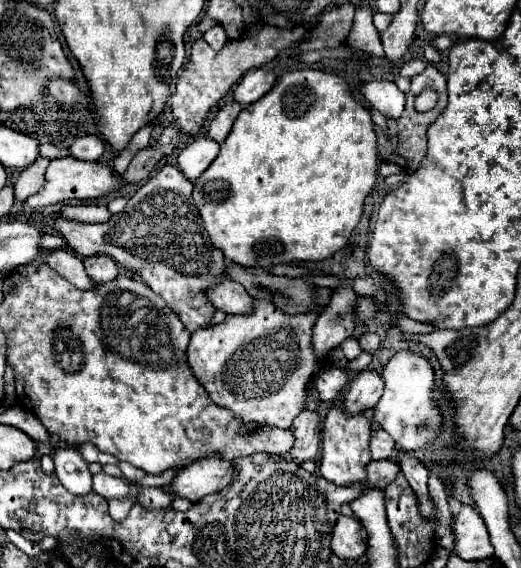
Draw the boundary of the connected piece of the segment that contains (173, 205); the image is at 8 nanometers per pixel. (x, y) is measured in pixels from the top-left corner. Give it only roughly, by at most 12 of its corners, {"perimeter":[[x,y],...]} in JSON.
{"perimeter":[[164,165],[108,223],[58,217],[78,255],[136,271],[192,333],[224,279],[192,201]]}

